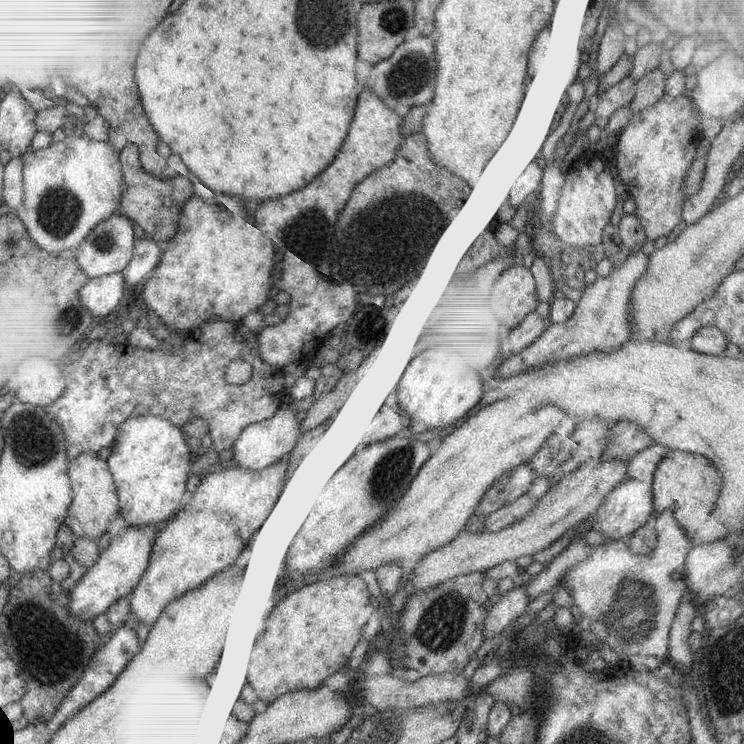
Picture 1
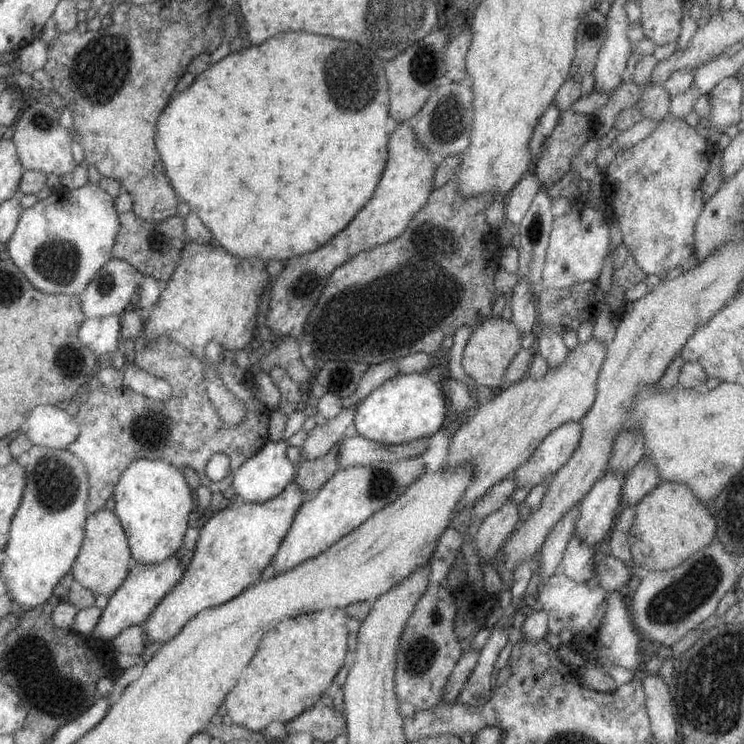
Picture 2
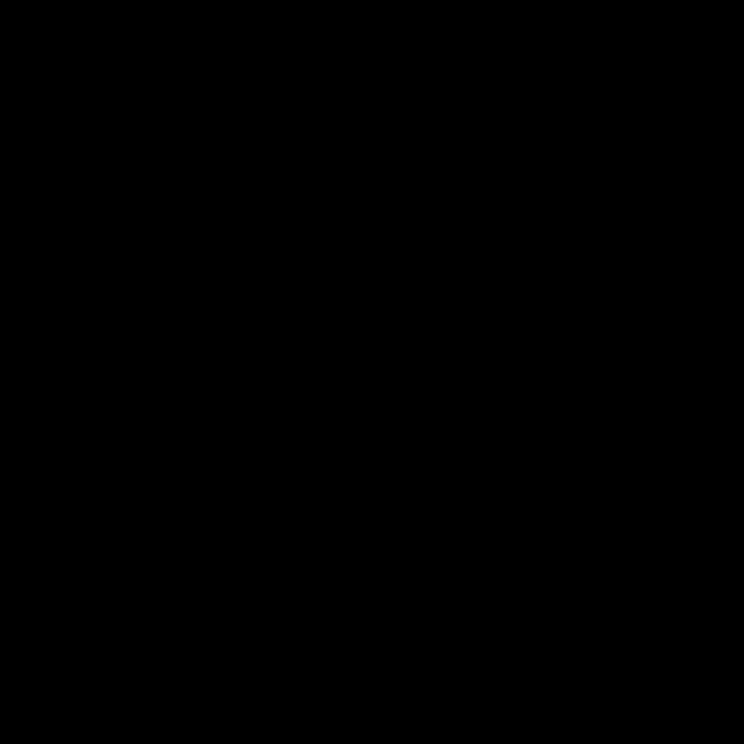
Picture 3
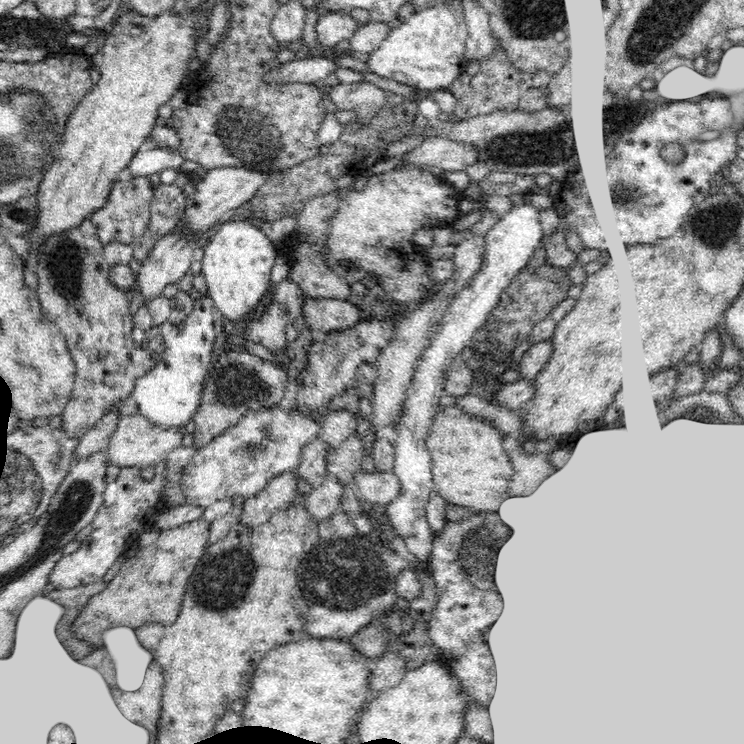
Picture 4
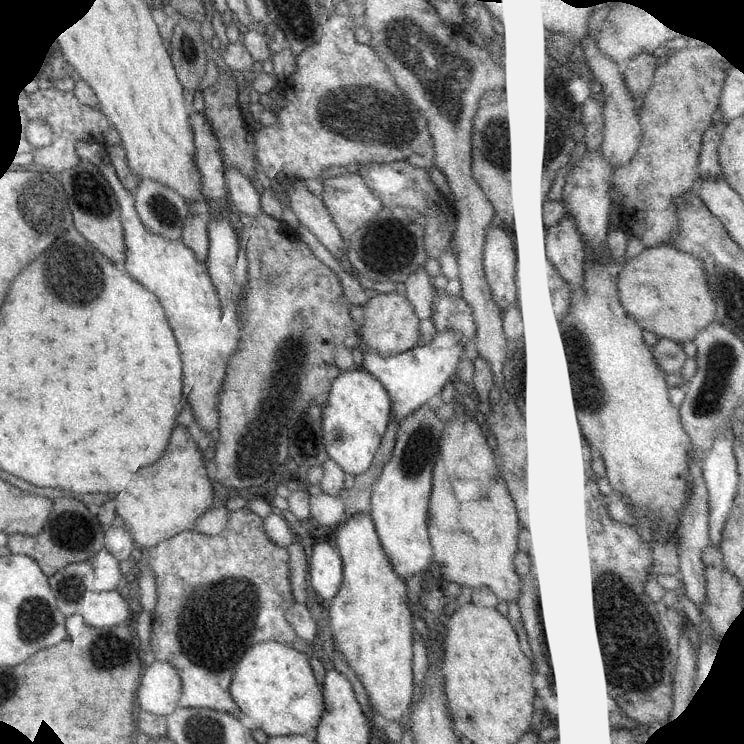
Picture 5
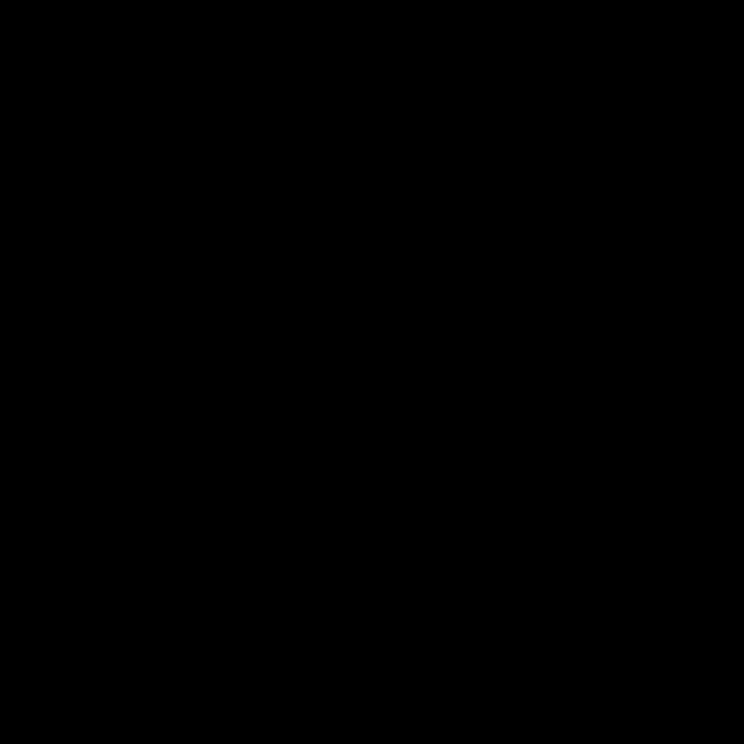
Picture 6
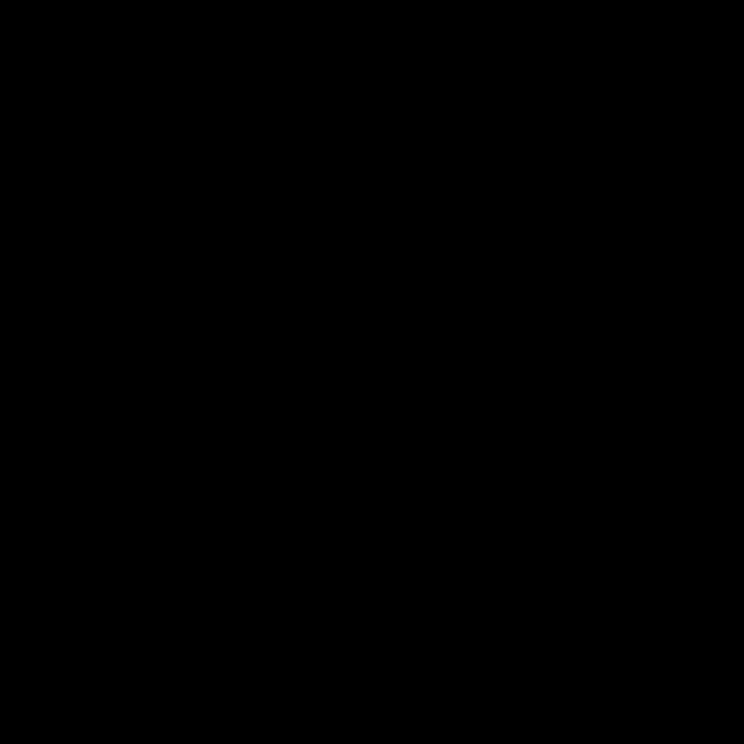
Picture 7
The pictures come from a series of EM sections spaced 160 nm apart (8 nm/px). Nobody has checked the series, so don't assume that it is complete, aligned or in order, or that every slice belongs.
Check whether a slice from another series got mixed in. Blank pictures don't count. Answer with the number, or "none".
4

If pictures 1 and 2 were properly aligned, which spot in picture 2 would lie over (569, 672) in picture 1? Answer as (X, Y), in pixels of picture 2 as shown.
(546, 701)

